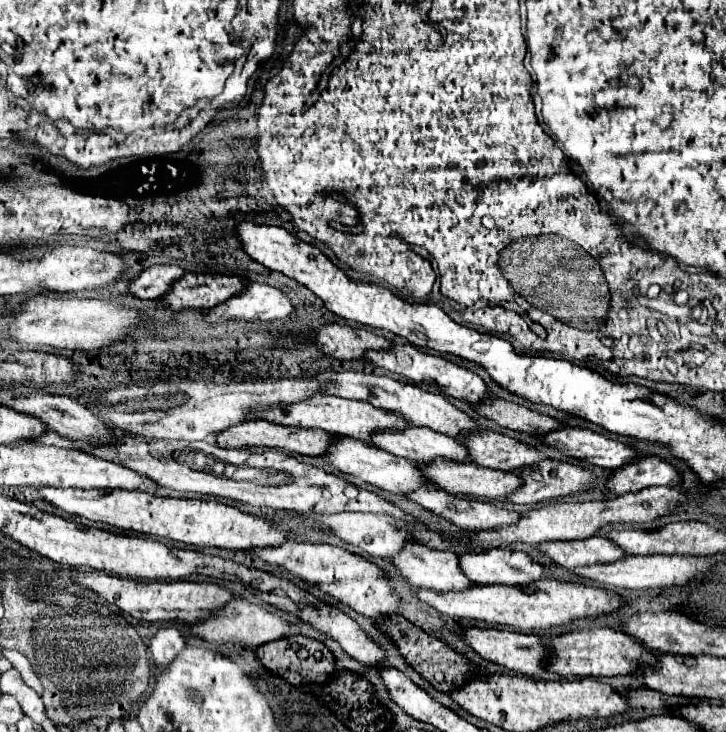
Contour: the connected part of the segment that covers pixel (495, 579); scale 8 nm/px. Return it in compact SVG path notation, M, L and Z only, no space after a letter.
M494 548L484 552L464 552L458 556L460 568L474 584L514 584L526 586L530 582L548 578L548 568L534 562L528 554Z

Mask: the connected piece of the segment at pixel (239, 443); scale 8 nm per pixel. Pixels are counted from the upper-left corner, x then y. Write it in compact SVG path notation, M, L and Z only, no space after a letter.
M242 422L230 430L216 434L220 448L280 448L294 454L324 456L330 434L322 430L290 430L290 426L274 426L272 422Z

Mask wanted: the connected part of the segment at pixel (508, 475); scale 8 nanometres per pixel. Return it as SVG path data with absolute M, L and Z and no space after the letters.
M434 458L430 462L414 462L414 466L420 470L420 474L434 482L436 486L442 486L442 490L458 496L476 496L476 498L492 498L492 500L504 500L506 494L514 492L516 486L522 484L522 478L516 472L504 472L504 470L492 470L474 466L470 462L454 462L450 458Z

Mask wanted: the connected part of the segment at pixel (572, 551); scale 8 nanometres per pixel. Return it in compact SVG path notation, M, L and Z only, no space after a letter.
M594 534L586 540L542 542L538 548L540 548L540 552L544 552L552 560L552 564L564 566L568 570L578 568L578 566L614 562L624 556L622 550L614 548L614 544L600 534Z

